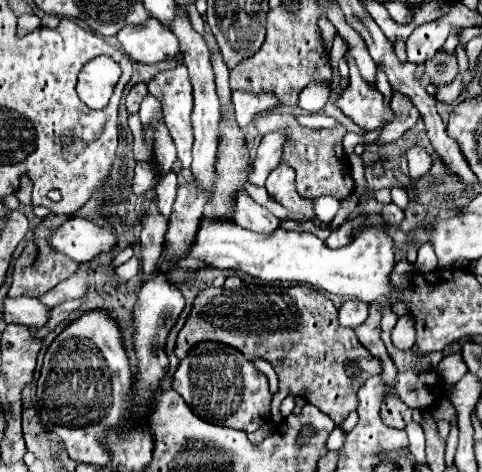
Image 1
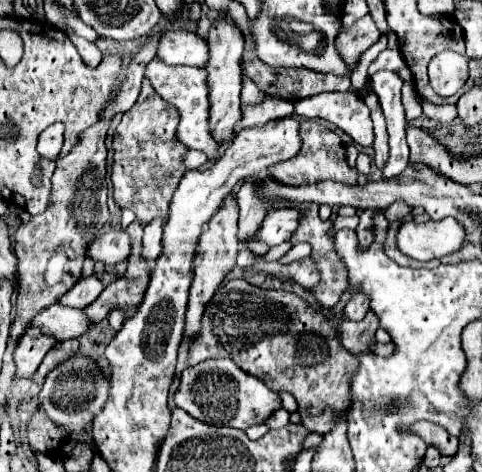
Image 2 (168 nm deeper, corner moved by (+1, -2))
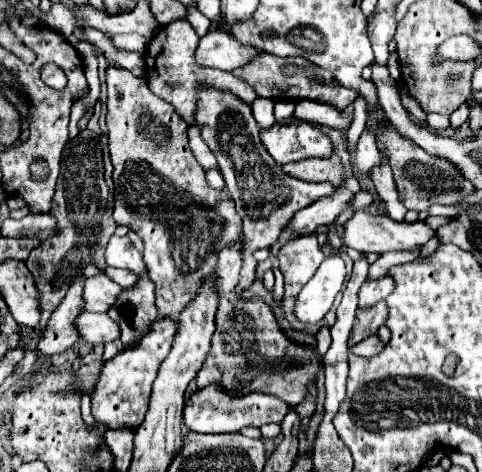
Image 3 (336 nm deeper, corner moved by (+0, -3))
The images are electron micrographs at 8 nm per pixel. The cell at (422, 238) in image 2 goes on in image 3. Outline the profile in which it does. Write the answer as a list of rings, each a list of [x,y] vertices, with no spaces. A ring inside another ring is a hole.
[[[356,211],[354,217],[344,225],[346,235],[344,235],[344,245],[352,247],[356,251],[364,251],[364,253],[386,253],[386,251],[414,251],[414,249],[422,249],[432,237],[434,231],[422,223],[398,223],[392,221],[388,215],[376,215],[374,211]]]

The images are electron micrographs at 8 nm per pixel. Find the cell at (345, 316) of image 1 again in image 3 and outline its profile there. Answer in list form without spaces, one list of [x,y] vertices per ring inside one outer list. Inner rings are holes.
[[[380,277],[376,281],[366,281],[360,287],[360,293],[358,293],[358,307],[366,309],[366,307],[376,305],[378,301],[386,299],[392,293],[392,289],[394,289],[394,281],[390,277]]]

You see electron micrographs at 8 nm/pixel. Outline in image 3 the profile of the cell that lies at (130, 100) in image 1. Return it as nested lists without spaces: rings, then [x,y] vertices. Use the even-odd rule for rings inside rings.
[[[108,67],[108,69],[106,69],[106,85],[108,94],[108,117],[106,117],[106,123],[108,123],[108,147],[110,147],[112,165],[114,165],[114,185],[116,185],[116,189],[114,189],[114,199],[116,199],[116,203],[114,203],[114,219],[116,219],[118,225],[126,225],[130,231],[138,233],[138,237],[144,241],[144,247],[146,247],[146,249],[144,249],[144,263],[146,263],[146,267],[148,267],[148,277],[150,277],[150,279],[154,281],[154,285],[156,285],[156,307],[158,307],[158,313],[160,313],[160,315],[168,315],[168,317],[178,317],[178,313],[196,297],[196,291],[198,291],[200,281],[202,281],[208,273],[214,271],[218,253],[220,253],[228,243],[232,243],[232,241],[240,235],[240,231],[242,231],[242,219],[240,219],[240,215],[238,215],[238,211],[236,211],[236,205],[232,203],[232,199],[230,199],[230,195],[228,195],[226,191],[216,191],[216,189],[208,187],[208,181],[206,181],[206,175],[204,175],[204,167],[196,161],[196,157],[192,155],[192,149],[188,147],[188,135],[186,135],[188,125],[184,123],[184,119],[180,119],[180,115],[176,115],[176,109],[174,109],[170,103],[166,103],[164,99],[156,97],[156,95],[148,89],[146,79],[134,77],[134,75],[132,75],[130,71],[126,71],[126,69]],[[144,119],[148,119],[148,121],[152,121],[152,123],[160,123],[160,125],[168,131],[168,143],[156,145],[154,139],[146,137],[146,135],[144,135],[144,129],[140,127],[140,123],[142,123]]]

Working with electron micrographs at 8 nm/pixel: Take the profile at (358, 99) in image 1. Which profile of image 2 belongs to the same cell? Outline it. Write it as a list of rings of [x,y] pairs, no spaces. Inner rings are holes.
[[[327,92],[323,96],[297,100],[293,106],[295,114],[305,118],[323,118],[341,128],[345,134],[349,134],[359,146],[373,148],[373,122],[369,116],[369,108],[357,92]]]

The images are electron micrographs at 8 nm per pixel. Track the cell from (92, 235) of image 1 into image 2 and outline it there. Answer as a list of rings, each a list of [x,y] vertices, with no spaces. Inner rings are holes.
[[[111,230],[101,238],[97,238],[95,242],[91,242],[89,246],[89,256],[107,266],[127,260],[129,254],[131,254],[131,244],[127,232],[123,230]]]

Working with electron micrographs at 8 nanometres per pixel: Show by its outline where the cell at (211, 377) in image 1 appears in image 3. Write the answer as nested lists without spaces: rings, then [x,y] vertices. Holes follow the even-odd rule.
[[[210,383],[204,389],[198,389],[192,393],[192,397],[186,401],[184,407],[184,423],[190,431],[200,433],[232,433],[240,431],[242,427],[262,427],[266,423],[282,423],[288,412],[288,405],[274,395],[264,393],[252,393],[242,397],[230,397],[220,383]]]

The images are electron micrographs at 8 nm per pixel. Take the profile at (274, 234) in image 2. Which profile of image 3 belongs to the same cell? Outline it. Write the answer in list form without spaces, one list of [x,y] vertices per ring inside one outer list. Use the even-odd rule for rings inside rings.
[[[350,175],[344,185],[340,185],[338,193],[334,193],[332,197],[322,197],[318,201],[314,201],[312,205],[304,207],[302,211],[298,211],[290,223],[282,229],[282,233],[290,233],[292,237],[300,237],[300,235],[310,235],[314,233],[320,225],[332,225],[338,215],[348,207],[348,203],[352,201],[352,195],[360,189],[358,177]]]

